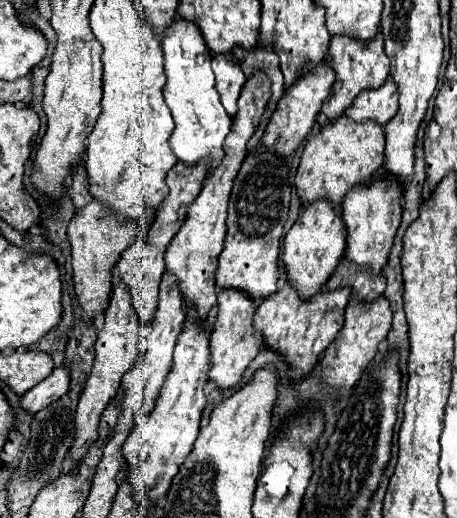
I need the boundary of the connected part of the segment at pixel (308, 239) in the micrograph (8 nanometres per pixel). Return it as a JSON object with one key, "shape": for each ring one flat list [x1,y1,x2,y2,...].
{"shape":[[320,198,314,204,300,210,298,220,284,236,284,254,282,254,288,282,296,286,300,298,310,298,328,282,344,250,346,250,346,224,338,208,330,200]]}

